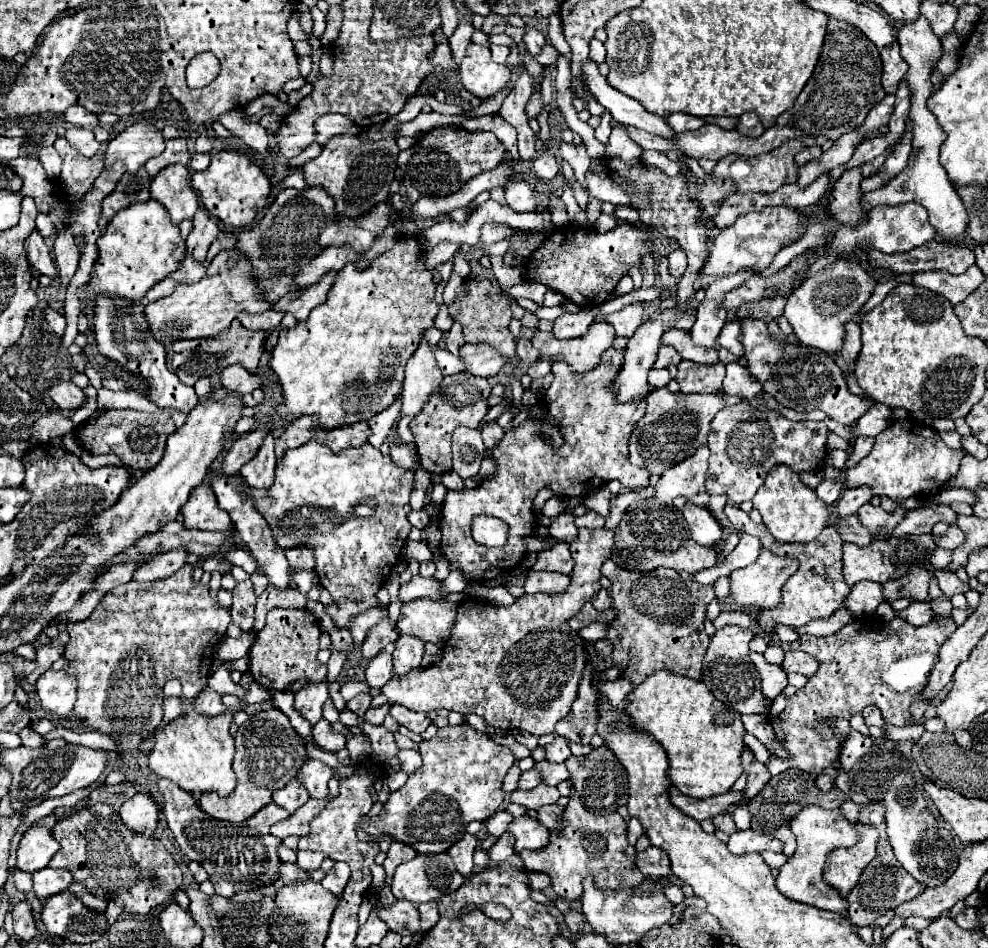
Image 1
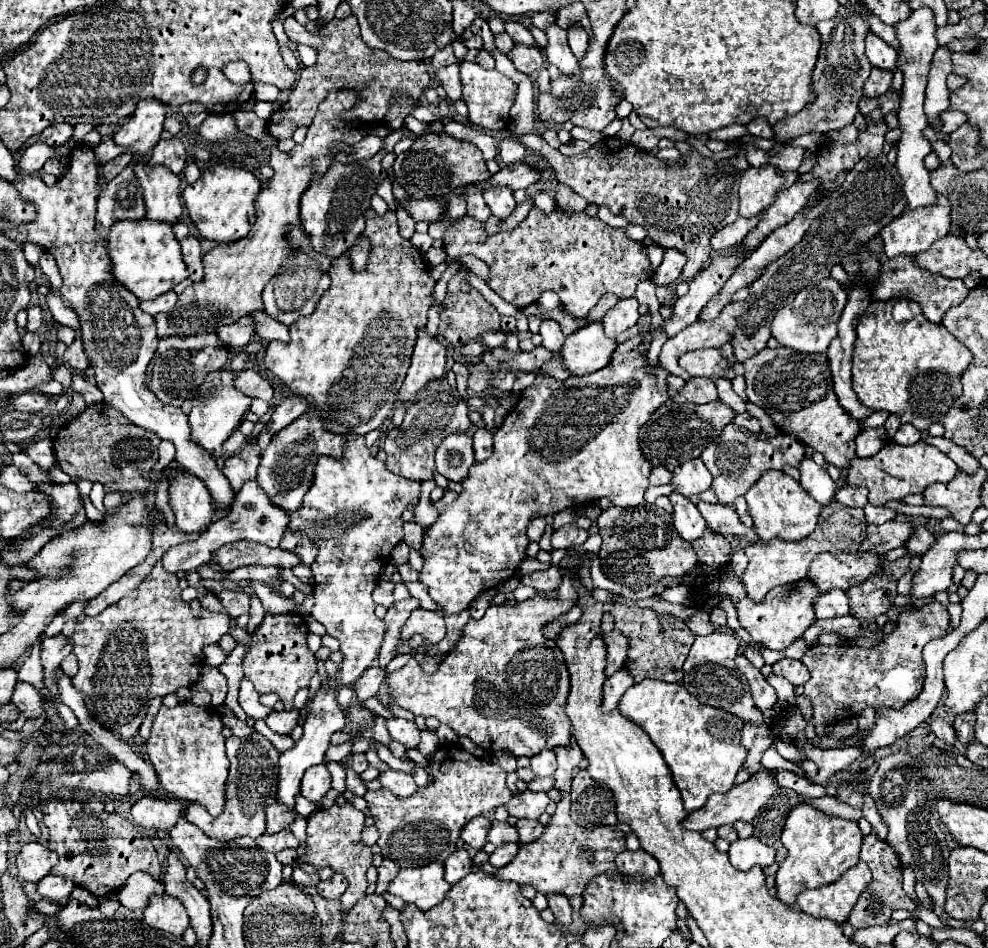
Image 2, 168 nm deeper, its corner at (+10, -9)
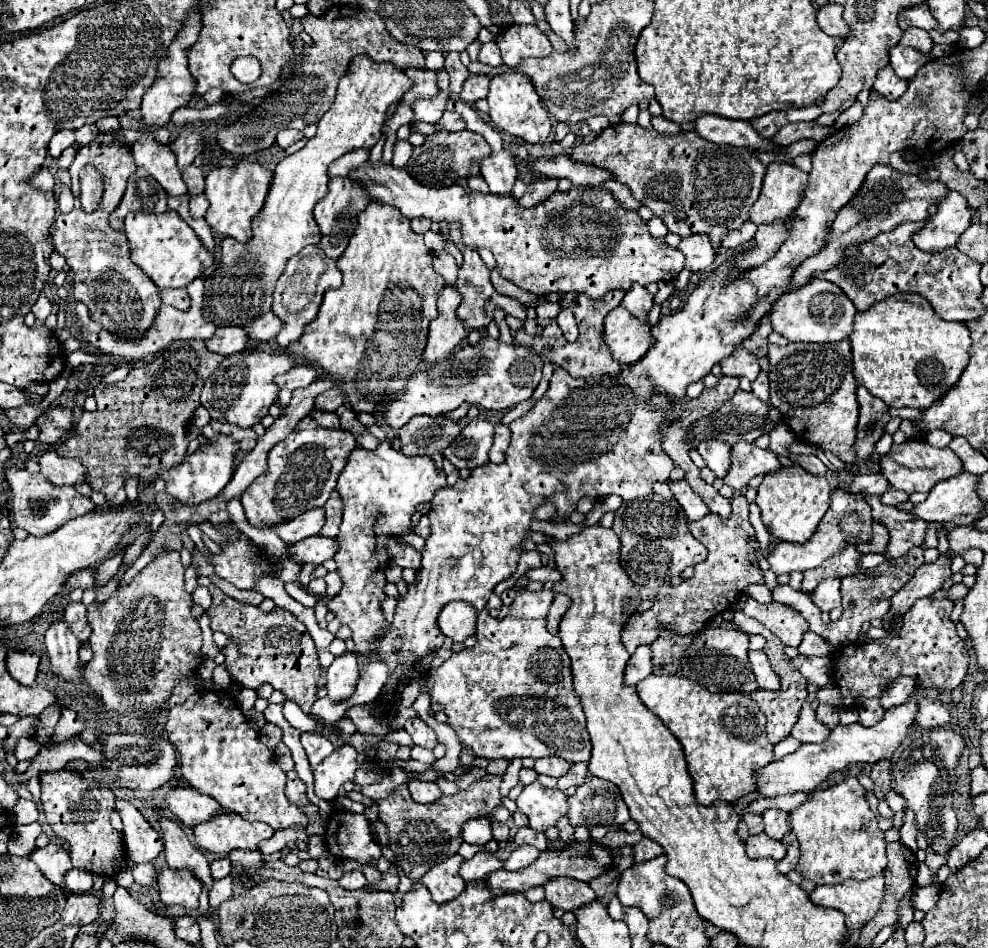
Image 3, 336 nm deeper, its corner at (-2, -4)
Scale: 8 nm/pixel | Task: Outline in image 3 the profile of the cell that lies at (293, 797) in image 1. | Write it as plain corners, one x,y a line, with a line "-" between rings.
345,652
341,658
335,658
335,662
327,670
327,698
331,702
349,700
355,692
357,680
359,680
357,656

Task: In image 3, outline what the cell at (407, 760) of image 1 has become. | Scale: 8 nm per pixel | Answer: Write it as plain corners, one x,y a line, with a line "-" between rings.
417,776
409,782
409,792
411,792
411,798
419,804
429,804
429,802
435,802
439,796
441,796
441,790
435,782
427,782
427,780
419,780

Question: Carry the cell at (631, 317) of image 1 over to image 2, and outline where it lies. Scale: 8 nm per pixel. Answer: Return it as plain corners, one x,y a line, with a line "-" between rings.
631,297
631,299
619,299
615,307
611,307
605,317
603,317
603,327
605,327
605,333
607,337
619,337
623,331
627,331
629,327
633,327
639,319
639,313
637,313
637,299

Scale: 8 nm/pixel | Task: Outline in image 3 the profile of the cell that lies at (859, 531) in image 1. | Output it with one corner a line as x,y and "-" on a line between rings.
835,490
831,494
827,514
823,516
817,530
813,532
813,536
807,542
803,542
803,544
777,542
775,546
771,546
771,552
769,552
769,558
767,558
769,566
771,566
771,572
775,572
775,576
781,576
781,574
805,572
805,570
817,568
819,564
823,564
831,556
837,556
843,548
869,542
871,534
873,534
871,526
873,526
873,516
871,516
869,502
863,496
855,496
855,494
849,494
845,490

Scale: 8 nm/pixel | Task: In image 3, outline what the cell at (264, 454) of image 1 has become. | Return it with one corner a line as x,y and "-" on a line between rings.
313,508
305,514
301,514
299,518
287,520
287,522
279,522
279,524
269,524
265,526
267,530
273,530
285,544
293,544
299,542
307,536
315,536
319,534
319,528
325,522
325,512
323,508

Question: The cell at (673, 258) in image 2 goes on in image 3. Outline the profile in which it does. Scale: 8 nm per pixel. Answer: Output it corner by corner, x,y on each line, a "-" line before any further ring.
695,234
691,238
683,238
677,246
685,254
685,266
691,272
707,270
715,260
715,250
711,248
711,242
703,234

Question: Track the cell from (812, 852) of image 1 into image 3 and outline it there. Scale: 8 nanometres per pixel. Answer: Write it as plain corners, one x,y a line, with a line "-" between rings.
847,778
837,786
813,792
801,806
797,806
791,812
791,832
797,836
799,846
801,846
801,858
799,858
799,864
795,870
803,878
807,878
815,884
839,884
849,878
867,880
867,878
883,872
883,868
887,866
883,830
879,830
877,818
869,810
863,794
865,794
865,788
857,782
857,778

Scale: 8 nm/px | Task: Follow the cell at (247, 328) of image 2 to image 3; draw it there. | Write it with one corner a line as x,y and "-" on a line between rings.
227,326
227,328
217,328
215,336
211,340
207,340
207,348
211,348
211,352
217,352
217,354
223,354
223,356
229,356
229,354
235,354
235,352
241,352
245,350
247,342
251,338
247,336
247,332
239,326

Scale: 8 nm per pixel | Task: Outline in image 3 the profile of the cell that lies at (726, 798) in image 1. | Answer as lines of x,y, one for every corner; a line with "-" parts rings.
937,688
917,690
913,696
909,696
907,702
885,710
883,720
875,726
861,726
859,722
849,724
849,726
839,724
831,730
827,740
823,740
819,744
811,744
811,742
801,744
801,748
797,752
785,756
783,760
767,764
765,768
761,768
755,774
753,794
761,796
761,798
773,798
773,796
783,796
783,794
795,794
799,790
813,790
831,772
845,770
853,762
871,762
871,764
875,764
879,760
891,760
891,756
899,748
899,744
909,734
909,728
913,726
913,720
915,720
917,710
919,710
919,700
923,700
923,698
941,700
941,690
937,690

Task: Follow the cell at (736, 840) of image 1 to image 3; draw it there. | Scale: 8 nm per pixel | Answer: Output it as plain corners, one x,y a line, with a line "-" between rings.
767,834
749,836
745,844
747,844
747,856
749,856
749,858
773,858
773,860
783,860
783,856
785,856
785,846
783,846
779,840
769,838

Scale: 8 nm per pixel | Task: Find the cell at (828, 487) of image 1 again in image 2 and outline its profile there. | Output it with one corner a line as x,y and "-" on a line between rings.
805,457
799,465
799,473
801,473
801,487
815,497
815,501
819,501
821,505
829,505
833,501
833,495
837,491
835,481
827,475
827,471
823,467
819,467
813,459

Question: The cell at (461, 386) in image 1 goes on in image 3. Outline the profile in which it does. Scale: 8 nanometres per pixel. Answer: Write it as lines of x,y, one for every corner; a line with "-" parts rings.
447,414
415,416
403,428
399,428
401,452
405,456
443,454
447,444
459,436
461,428
463,420
451,420

